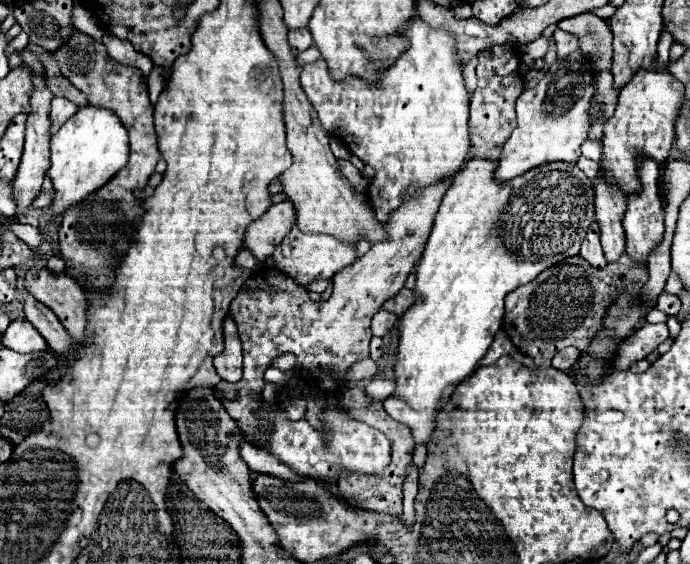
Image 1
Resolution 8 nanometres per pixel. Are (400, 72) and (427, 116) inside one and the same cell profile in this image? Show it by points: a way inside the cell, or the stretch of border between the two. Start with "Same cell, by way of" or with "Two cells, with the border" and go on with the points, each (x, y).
Same cell, by way of (414, 95)

